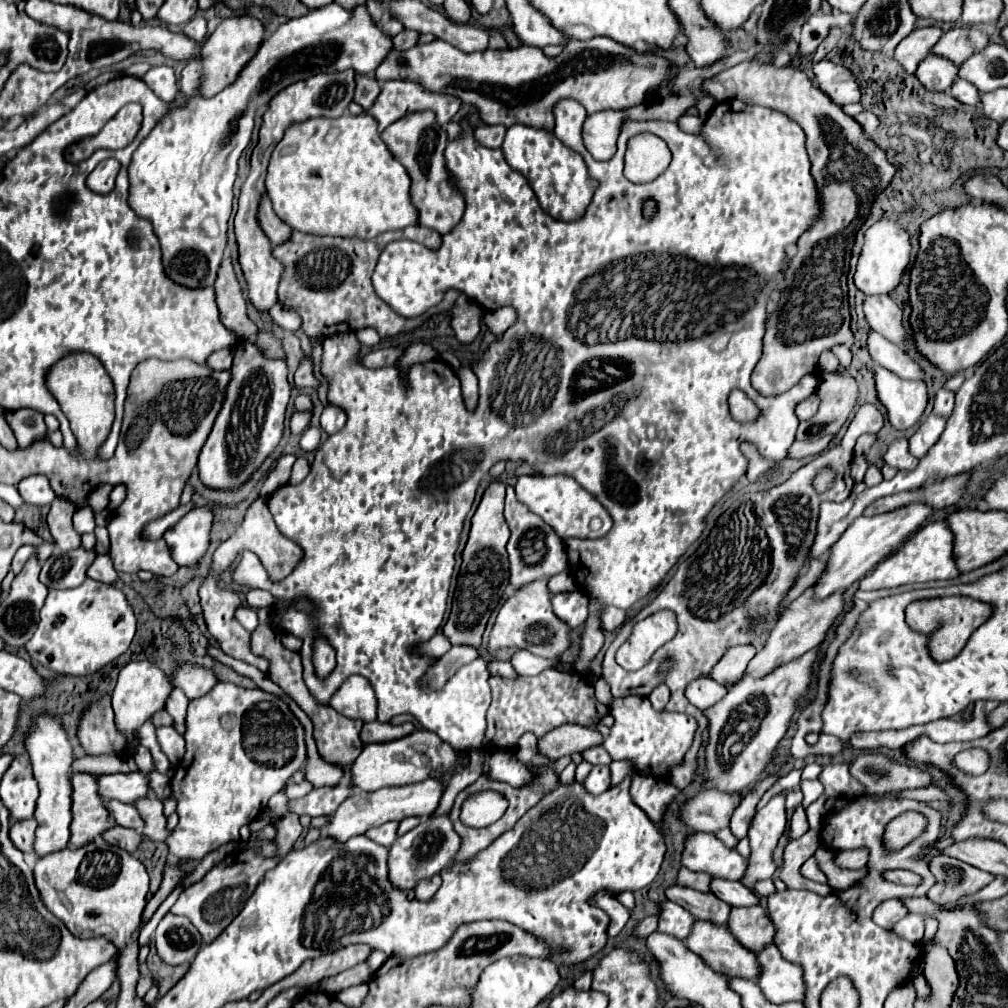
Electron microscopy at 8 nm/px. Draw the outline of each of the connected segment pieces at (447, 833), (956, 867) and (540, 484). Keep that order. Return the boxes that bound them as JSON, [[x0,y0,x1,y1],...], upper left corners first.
[[389,814,461,890],[927,854,995,904],[515,476,613,538]]

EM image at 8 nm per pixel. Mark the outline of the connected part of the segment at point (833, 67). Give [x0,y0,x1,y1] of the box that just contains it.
[813,62,859,106]

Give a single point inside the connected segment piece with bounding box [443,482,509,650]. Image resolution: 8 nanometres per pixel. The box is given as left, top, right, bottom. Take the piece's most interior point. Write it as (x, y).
(483, 575)

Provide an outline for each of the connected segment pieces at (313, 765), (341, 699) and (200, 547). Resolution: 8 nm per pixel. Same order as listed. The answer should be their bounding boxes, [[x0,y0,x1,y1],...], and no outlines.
[[290,699,343,788],[331,676,377,722],[163,508,211,568]]

